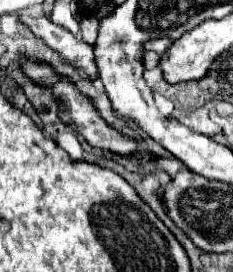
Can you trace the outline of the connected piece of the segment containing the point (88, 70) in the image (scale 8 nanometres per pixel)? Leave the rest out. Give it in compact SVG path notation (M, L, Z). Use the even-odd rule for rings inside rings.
M20 16L20 20L26 22L26 26L30 26L30 30L38 38L42 38L50 48L60 52L76 70L82 70L88 80L98 78L98 66L94 60L94 46L74 38L66 28L56 26L48 16L42 16L42 18Z

